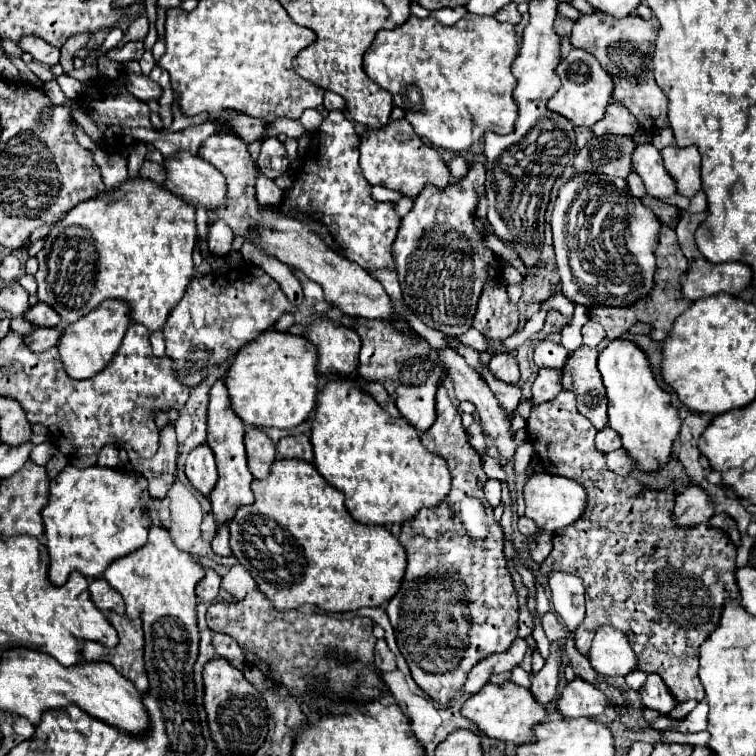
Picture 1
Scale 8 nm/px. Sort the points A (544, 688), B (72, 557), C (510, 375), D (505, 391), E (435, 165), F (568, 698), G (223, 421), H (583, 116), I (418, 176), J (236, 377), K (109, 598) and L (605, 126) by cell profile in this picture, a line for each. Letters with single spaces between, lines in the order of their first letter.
A
B
C
D
E I
F
G
H
J
K
L

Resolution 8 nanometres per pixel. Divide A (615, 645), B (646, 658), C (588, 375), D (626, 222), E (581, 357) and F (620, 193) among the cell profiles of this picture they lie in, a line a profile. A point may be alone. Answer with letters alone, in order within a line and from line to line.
A
B
C E
D F

